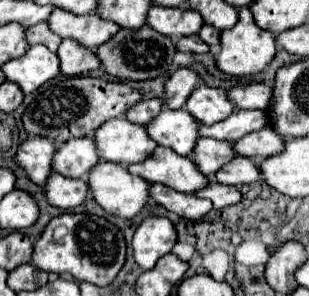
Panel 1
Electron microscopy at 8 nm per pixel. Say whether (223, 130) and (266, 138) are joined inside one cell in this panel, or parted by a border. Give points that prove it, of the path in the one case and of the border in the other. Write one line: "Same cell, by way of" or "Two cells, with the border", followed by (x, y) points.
Two cells, with the border (234, 143), (242, 137), (248, 136), (248, 133), (259, 131), (269, 124)

